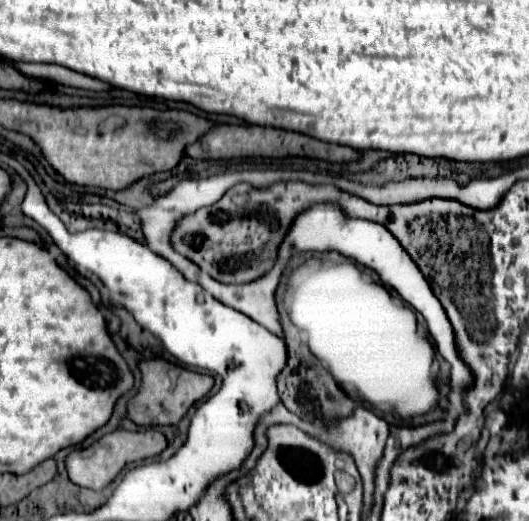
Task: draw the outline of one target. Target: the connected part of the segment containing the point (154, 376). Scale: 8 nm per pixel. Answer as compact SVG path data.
M161 358L141 360L137 366L141 370L141 388L127 402L127 414L135 424L177 424L187 412L187 408L199 398L203 398L213 386L211 376L191 372Z

